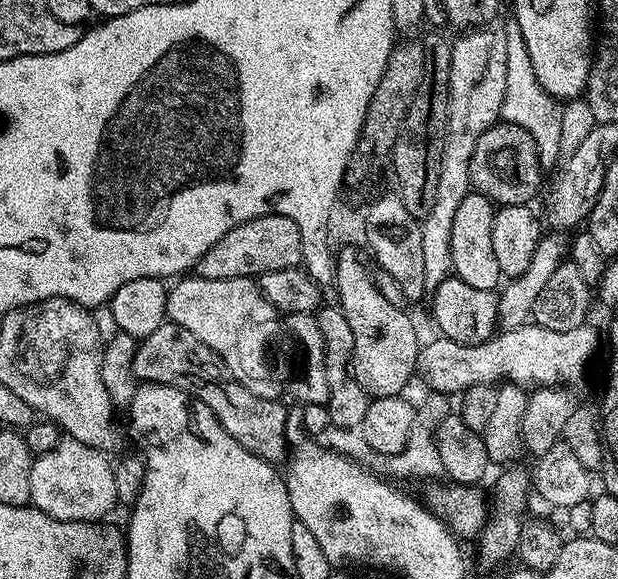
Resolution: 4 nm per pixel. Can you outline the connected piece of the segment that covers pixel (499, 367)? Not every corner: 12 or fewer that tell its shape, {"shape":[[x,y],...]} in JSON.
{"shape":[[531,321],[469,347],[421,346],[425,388],[449,397],[479,383],[576,383],[596,346],[591,325]]}

